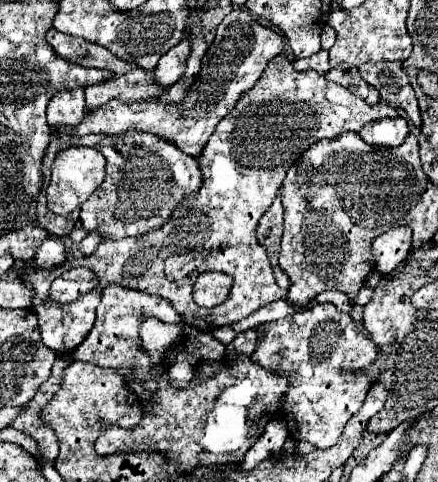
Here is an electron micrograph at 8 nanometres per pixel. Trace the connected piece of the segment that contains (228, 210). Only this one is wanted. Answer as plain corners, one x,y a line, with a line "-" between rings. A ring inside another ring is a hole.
285,55
271,59
255,87
241,95
237,105
219,121
215,133
207,141
199,157
199,169
203,173
201,189
195,195
185,197
161,229
135,239
105,239
89,257
71,259
51,273
39,271
27,277
35,291
31,311
37,313
43,343
55,353
73,351
95,323
95,309
99,305
101,289
107,283
119,283
169,299
177,313
181,313
181,319
201,331
213,331
221,325
237,323
249,317
249,313
285,297
287,291
275,285
273,267
265,247
257,241
257,223
261,215
277,197
287,169
305,149
321,139
333,139
345,131
359,131
365,123
385,117
393,119
399,117
399,113
383,101
369,105
361,101
361,97
349,93
349,89
327,81
315,71
295,71
-
191,251
207,251
201,267
181,281
167,279
163,271
165,259
-
71,267
93,271
99,285
77,301
61,305
51,299
49,289
63,269
-
203,271
221,271
233,277
233,289
219,307
201,309
191,297
193,279

